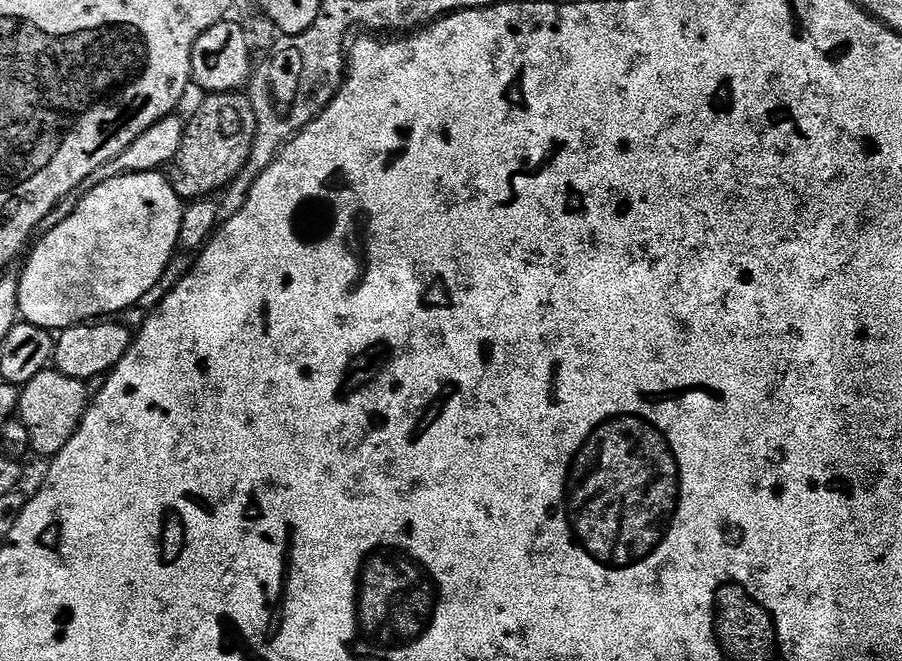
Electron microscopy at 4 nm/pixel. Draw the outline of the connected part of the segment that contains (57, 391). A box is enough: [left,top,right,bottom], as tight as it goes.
[16,368,90,458]

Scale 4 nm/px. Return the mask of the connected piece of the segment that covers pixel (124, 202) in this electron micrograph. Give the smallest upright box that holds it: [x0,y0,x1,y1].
[18,172,184,330]

